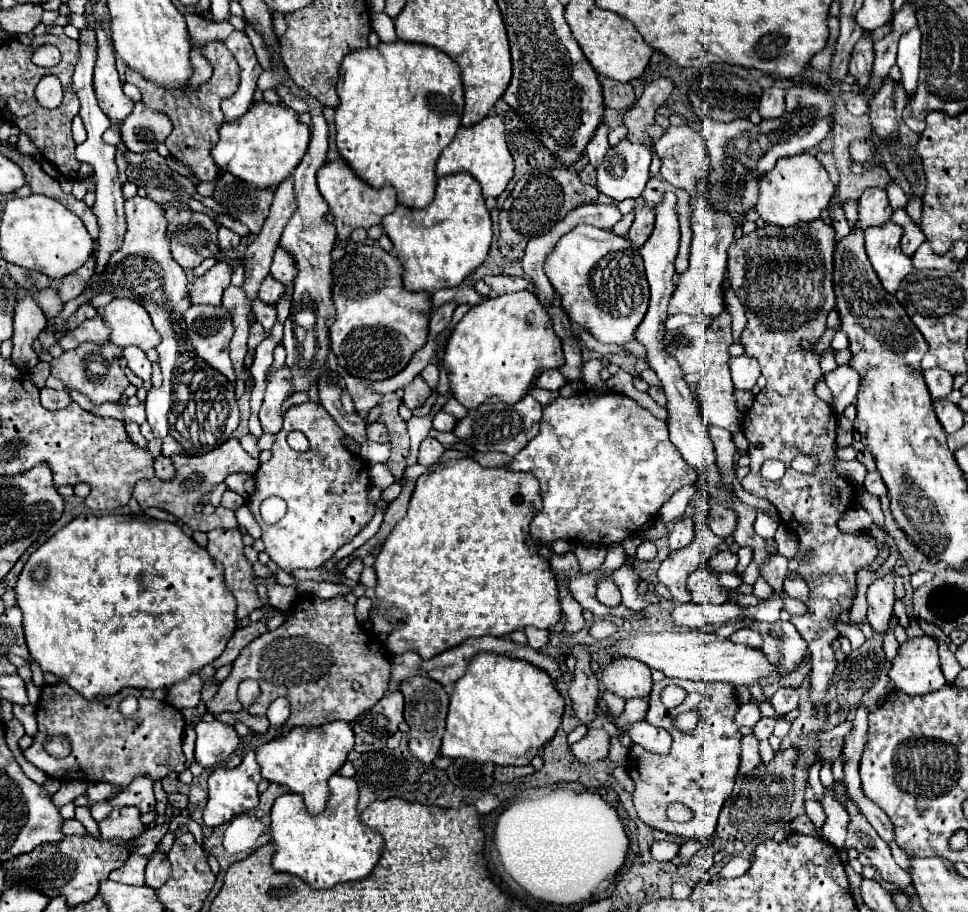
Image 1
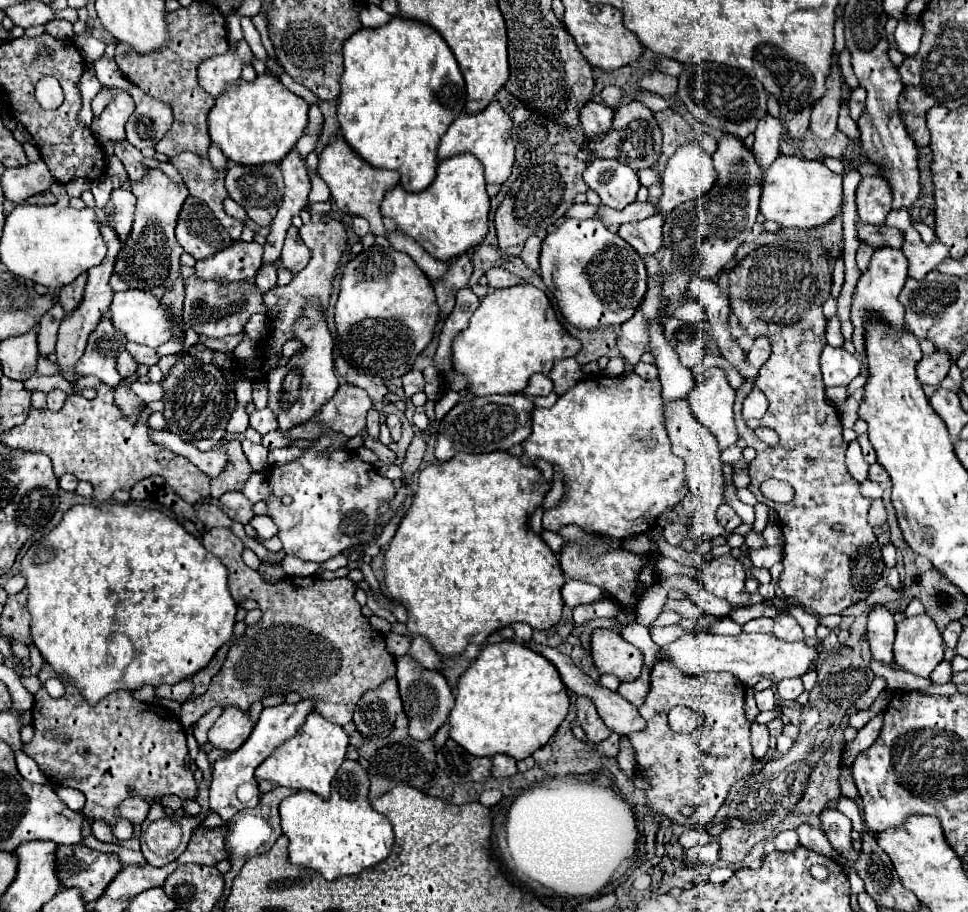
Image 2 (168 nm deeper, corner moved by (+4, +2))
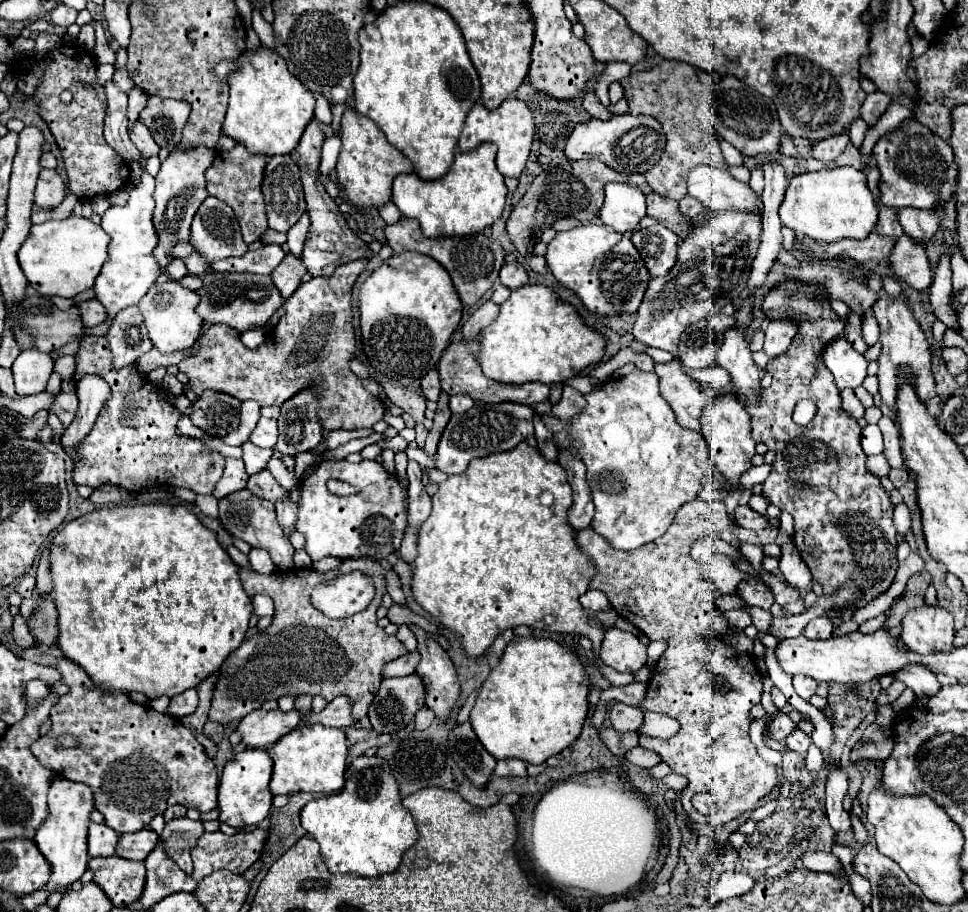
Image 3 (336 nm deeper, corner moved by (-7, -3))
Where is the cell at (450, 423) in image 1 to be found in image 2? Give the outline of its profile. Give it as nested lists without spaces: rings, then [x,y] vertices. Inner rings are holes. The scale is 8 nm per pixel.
[[[447,390],[435,404],[435,420],[445,418],[445,414],[457,404],[457,400],[459,400],[459,394],[455,390]]]

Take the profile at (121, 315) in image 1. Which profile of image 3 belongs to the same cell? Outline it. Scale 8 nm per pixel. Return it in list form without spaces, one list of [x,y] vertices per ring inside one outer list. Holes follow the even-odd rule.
[[[178,281],[156,283],[138,303],[154,347],[158,347],[162,353],[190,349],[198,341],[202,329],[202,317],[196,313],[198,303],[200,303],[200,295],[192,289],[182,287]]]

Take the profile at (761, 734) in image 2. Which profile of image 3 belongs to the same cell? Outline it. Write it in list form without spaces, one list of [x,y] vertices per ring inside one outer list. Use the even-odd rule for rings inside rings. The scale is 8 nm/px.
[[[778,713],[778,717],[770,723],[770,733],[772,733],[772,737],[774,739],[778,739],[778,741],[782,741],[782,739],[786,739],[794,729],[796,729],[796,723],[788,717],[788,715],[784,715],[784,713]]]

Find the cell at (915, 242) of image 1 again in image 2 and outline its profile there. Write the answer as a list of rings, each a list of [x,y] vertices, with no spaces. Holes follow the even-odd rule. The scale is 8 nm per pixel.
[[[857,222],[857,232],[859,232],[859,240],[865,240],[873,248],[877,248],[877,246],[901,248],[903,246],[903,232],[899,228],[891,228],[887,224],[871,226],[871,224]]]

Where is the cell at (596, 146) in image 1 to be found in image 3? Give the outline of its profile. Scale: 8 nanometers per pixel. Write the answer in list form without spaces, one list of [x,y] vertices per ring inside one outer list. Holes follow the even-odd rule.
[[[588,91],[588,93],[584,95],[582,105],[584,105],[584,109],[586,109],[592,117],[596,117],[596,119],[606,119],[606,117],[612,115],[612,113],[598,101],[598,97],[596,97],[594,91]]]

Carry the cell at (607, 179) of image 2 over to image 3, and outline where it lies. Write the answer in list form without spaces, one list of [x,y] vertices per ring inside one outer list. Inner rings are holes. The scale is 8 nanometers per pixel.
[[[610,183],[606,199],[600,209],[600,221],[618,233],[636,231],[640,219],[646,215],[644,193],[628,183]]]

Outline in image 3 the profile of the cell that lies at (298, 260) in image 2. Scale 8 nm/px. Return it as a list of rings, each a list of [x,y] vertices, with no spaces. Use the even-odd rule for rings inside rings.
[[[300,169],[300,177],[302,177],[302,185],[304,185],[308,215],[310,215],[310,231],[308,231],[308,239],[306,239],[304,253],[302,253],[302,261],[308,269],[308,273],[312,273],[314,277],[316,275],[330,277],[336,271],[336,267],[340,267],[340,265],[346,265],[346,263],[358,261],[358,259],[372,259],[374,253],[368,249],[368,245],[358,235],[354,235],[350,231],[338,205],[326,193],[326,189],[320,181],[320,173],[310,173],[308,169]]]

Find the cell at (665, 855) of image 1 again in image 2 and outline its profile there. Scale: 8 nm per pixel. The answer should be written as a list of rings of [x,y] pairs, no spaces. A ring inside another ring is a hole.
[[[687,830],[687,832],[683,832],[681,836],[679,836],[679,844],[683,846],[683,848],[691,848],[691,846],[697,846],[697,844],[707,844],[707,842],[711,842],[711,840],[717,840],[715,836],[709,836],[705,830]]]

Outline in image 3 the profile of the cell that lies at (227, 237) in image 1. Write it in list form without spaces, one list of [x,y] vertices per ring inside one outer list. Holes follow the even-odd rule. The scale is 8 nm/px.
[[[236,143],[234,149],[218,153],[212,167],[206,173],[208,193],[222,199],[222,201],[226,201],[234,209],[234,215],[238,219],[242,237],[248,245],[252,241],[258,241],[268,229],[266,203],[264,203],[264,197],[262,197],[262,179],[264,179],[266,163],[268,163],[268,155],[248,153],[248,149],[244,149],[242,143]]]

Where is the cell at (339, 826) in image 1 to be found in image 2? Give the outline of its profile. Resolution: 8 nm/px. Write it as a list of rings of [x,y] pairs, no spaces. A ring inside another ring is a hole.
[[[345,760],[331,784],[331,798],[321,800],[317,794],[293,792],[279,804],[281,828],[289,838],[289,862],[319,872],[325,880],[353,876],[385,860],[393,848],[393,828],[387,818],[375,812],[367,798],[369,778],[359,762]]]

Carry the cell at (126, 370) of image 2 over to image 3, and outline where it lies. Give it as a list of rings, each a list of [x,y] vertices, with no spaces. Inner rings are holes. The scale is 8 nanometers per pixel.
[[[152,347],[148,353],[144,353],[138,361],[136,361],[136,367],[142,371],[142,373],[150,373],[152,369],[156,367],[170,367],[170,365],[178,365],[182,359],[184,359],[186,351],[176,351],[176,353],[170,353],[170,355],[164,355],[160,353],[156,347]]]

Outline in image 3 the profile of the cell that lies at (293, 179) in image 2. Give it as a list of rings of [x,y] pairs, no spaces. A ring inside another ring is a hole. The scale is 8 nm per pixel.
[[[314,117],[308,127],[302,133],[300,145],[296,147],[296,153],[300,157],[300,165],[308,167],[312,173],[318,173],[318,165],[320,165],[320,151],[322,151],[322,143],[324,143],[324,133],[318,125],[318,119]]]

